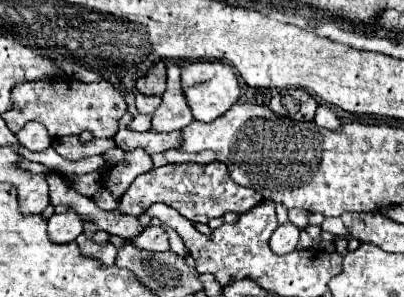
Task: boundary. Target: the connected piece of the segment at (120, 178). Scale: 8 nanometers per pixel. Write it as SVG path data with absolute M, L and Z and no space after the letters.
M141 148L127 150L125 152L125 158L119 164L109 166L105 170L101 182L113 194L115 200L121 200L121 196L131 186L131 182L137 176L149 172L151 168L153 168L153 160L151 160L151 156L145 150L141 150Z

